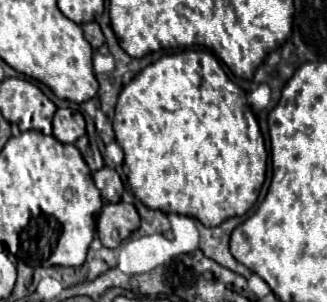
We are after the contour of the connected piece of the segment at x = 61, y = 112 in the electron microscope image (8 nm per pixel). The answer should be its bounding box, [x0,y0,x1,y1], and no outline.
[54,108,86,144]

